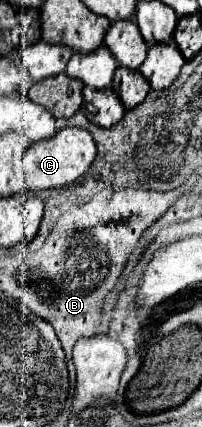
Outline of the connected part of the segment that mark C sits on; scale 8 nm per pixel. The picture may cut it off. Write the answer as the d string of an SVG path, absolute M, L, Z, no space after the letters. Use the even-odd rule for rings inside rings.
M66 126L58 130L54 136L28 144L24 150L26 160L26 186L30 190L46 190L46 188L62 188L78 180L92 164L96 156L96 144L90 132L78 126Z

